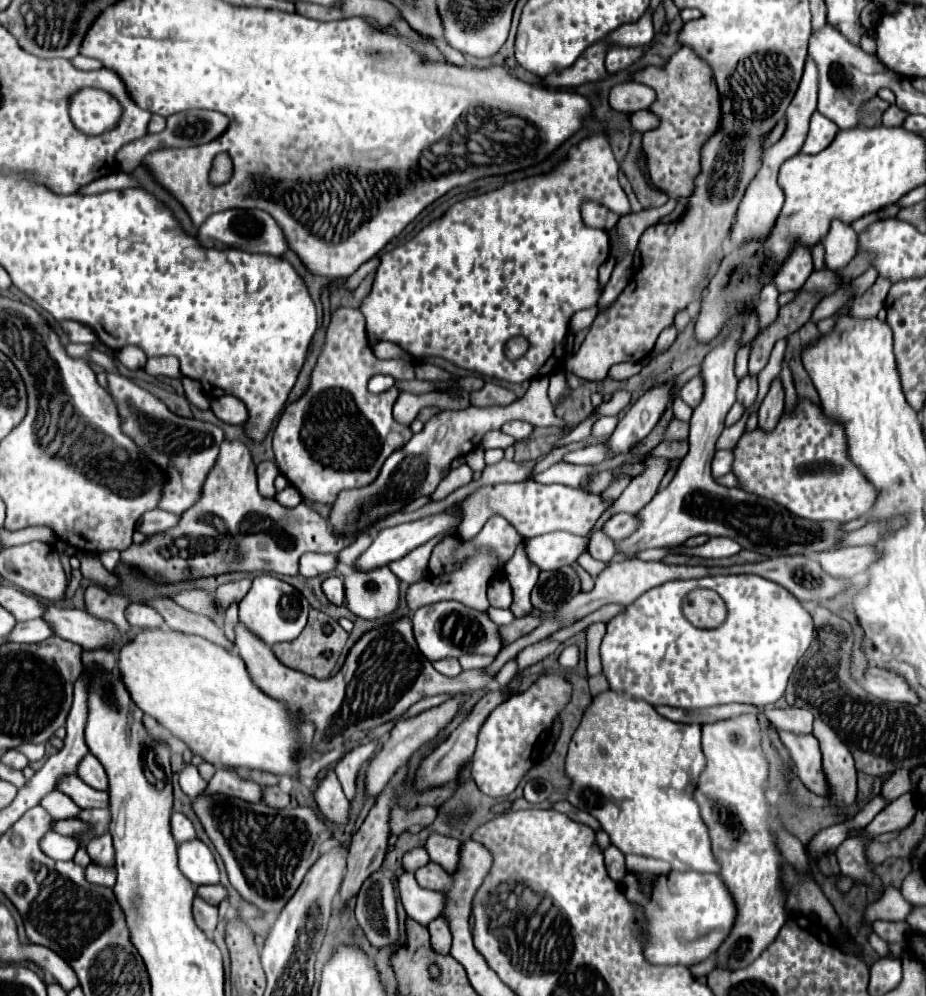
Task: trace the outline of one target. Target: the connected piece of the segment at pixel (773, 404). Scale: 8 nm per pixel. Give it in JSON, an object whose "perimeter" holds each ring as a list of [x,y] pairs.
{"perimeter":[[[776,377],[770,383],[770,391],[758,409],[758,427],[772,431],[776,427],[782,411],[784,411],[784,387],[782,387],[780,379]]]}

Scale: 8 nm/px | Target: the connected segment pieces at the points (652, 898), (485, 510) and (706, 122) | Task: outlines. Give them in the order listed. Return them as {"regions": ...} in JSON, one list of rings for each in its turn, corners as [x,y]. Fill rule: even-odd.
{"regions":[[[[670,871],[670,873],[658,875],[652,879],[650,895],[644,895],[640,877],[636,873],[626,873],[626,877],[622,881],[622,889],[624,889],[624,895],[628,895],[628,901],[642,909],[642,917],[644,917],[642,935],[646,937],[644,957],[652,965],[686,965],[686,967],[690,967],[690,965],[696,965],[696,963],[708,959],[718,949],[718,945],[726,939],[726,935],[730,933],[734,919],[736,919],[736,905],[732,901],[732,895],[728,893],[728,889],[720,881],[720,877],[714,873]]],[[[520,481],[478,487],[458,505],[464,515],[464,521],[460,525],[464,539],[472,539],[484,527],[488,517],[496,513],[504,515],[516,527],[516,531],[528,539],[552,531],[568,531],[586,537],[596,525],[598,517],[612,505],[612,501],[604,501],[600,495],[590,495],[582,489],[572,489],[566,485],[540,485],[536,481]]],[[[680,47],[664,67],[644,67],[632,73],[632,81],[656,91],[656,101],[648,111],[656,113],[660,125],[642,135],[642,147],[650,155],[652,183],[672,201],[684,199],[692,193],[694,177],[700,173],[700,147],[720,123],[720,95],[712,79],[712,69],[692,49]]]]}

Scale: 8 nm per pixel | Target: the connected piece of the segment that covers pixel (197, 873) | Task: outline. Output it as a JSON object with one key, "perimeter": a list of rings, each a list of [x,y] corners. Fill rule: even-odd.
{"perimeter":[[[188,841],[178,845],[180,871],[196,885],[214,885],[220,881],[220,871],[214,861],[212,851],[202,841]]]}

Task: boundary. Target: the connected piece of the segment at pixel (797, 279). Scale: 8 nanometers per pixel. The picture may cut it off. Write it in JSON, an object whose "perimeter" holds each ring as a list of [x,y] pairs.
{"perimeter":[[[798,247],[792,251],[792,255],[788,257],[788,261],[782,265],[782,269],[778,271],[774,283],[778,293],[786,293],[786,291],[800,291],[806,283],[806,279],[812,273],[812,257],[810,251],[806,247]]]}

